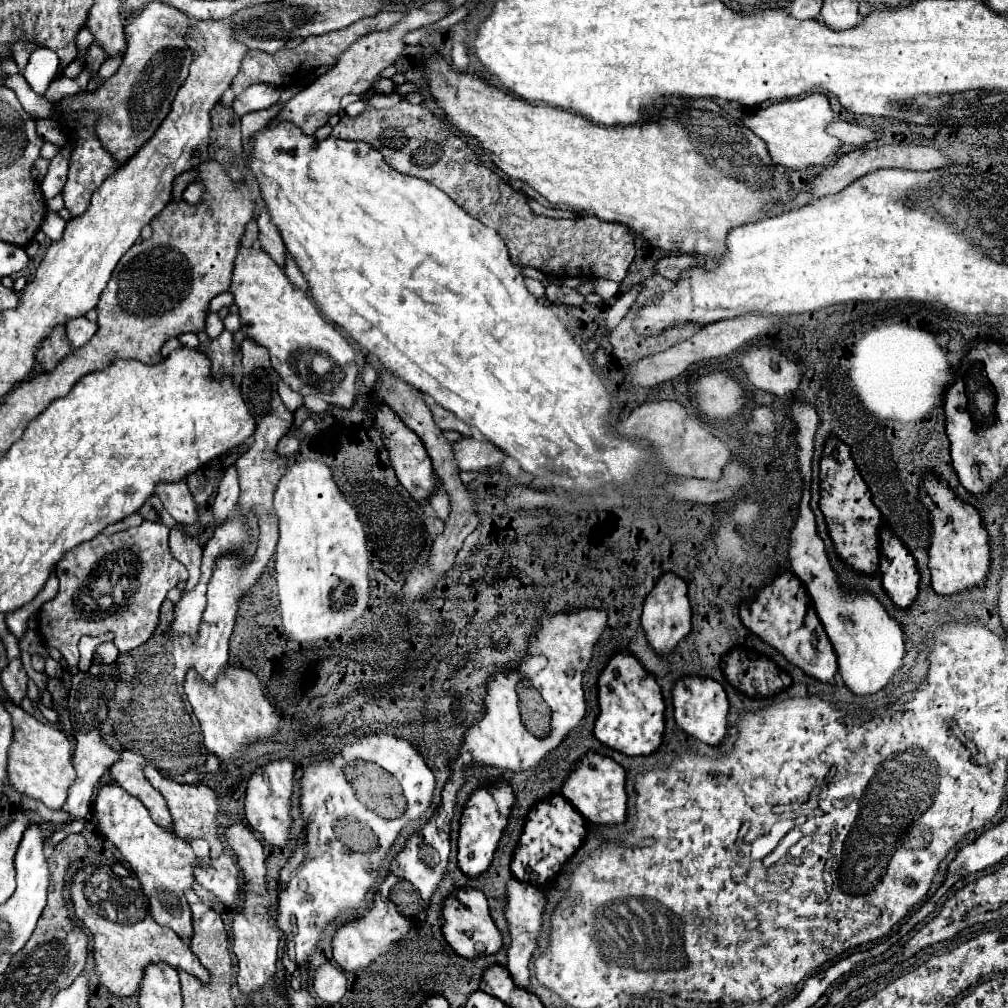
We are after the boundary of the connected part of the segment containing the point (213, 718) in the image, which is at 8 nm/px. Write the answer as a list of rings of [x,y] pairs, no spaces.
[[[227,667],[215,683],[205,683],[197,677],[197,673],[189,671],[185,679],[185,693],[195,717],[201,723],[205,735],[203,745],[209,753],[223,761],[233,761],[241,747],[269,741],[279,731],[279,715],[275,713],[275,707],[265,697],[259,679],[247,669]]]

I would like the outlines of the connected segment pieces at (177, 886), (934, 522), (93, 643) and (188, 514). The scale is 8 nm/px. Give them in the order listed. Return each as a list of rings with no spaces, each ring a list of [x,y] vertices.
[[[105,785],[99,789],[93,813],[99,821],[99,829],[103,831],[103,835],[123,853],[123,857],[135,869],[145,895],[151,899],[153,919],[161,927],[173,929],[189,945],[193,929],[191,929],[191,909],[187,905],[185,891],[193,889],[195,865],[211,863],[207,841],[187,843],[179,837],[173,837],[169,831],[163,831],[163,827],[159,827],[151,819],[147,807],[119,785]]]
[[[923,479],[923,503],[931,507],[931,585],[941,597],[965,593],[967,589],[979,589],[985,585],[991,567],[989,533],[983,527],[983,519],[973,505],[959,503],[937,479]]]
[[[111,632],[99,635],[97,637],[83,636],[78,644],[80,653],[80,660],[78,665],[79,670],[81,672],[87,672],[93,663],[94,652],[98,647],[98,644],[112,639],[114,639],[114,635]]]
[[[185,481],[179,483],[161,483],[159,489],[155,489],[155,495],[161,499],[163,507],[169,511],[169,515],[183,527],[189,527],[197,523],[199,513],[195,507],[195,499],[187,487]]]

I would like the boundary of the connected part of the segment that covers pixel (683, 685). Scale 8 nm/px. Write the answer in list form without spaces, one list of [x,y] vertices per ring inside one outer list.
[[[685,677],[679,679],[673,689],[673,707],[675,707],[675,721],[677,725],[693,739],[699,739],[711,747],[723,745],[727,739],[727,715],[729,703],[725,689],[713,679],[701,677]]]

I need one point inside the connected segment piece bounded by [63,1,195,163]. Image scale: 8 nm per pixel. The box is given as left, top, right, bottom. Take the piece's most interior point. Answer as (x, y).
(137, 98)

